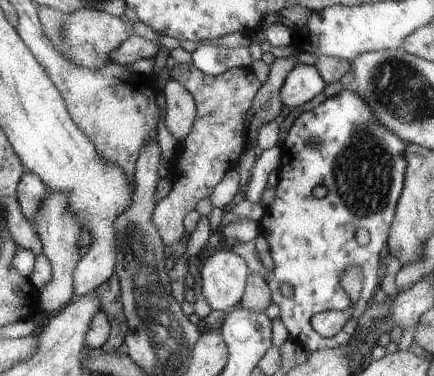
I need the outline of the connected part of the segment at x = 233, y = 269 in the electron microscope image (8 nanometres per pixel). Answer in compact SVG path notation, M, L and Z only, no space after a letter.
M217 249L201 266L202 292L212 310L238 306L250 270L245 259L227 249Z

